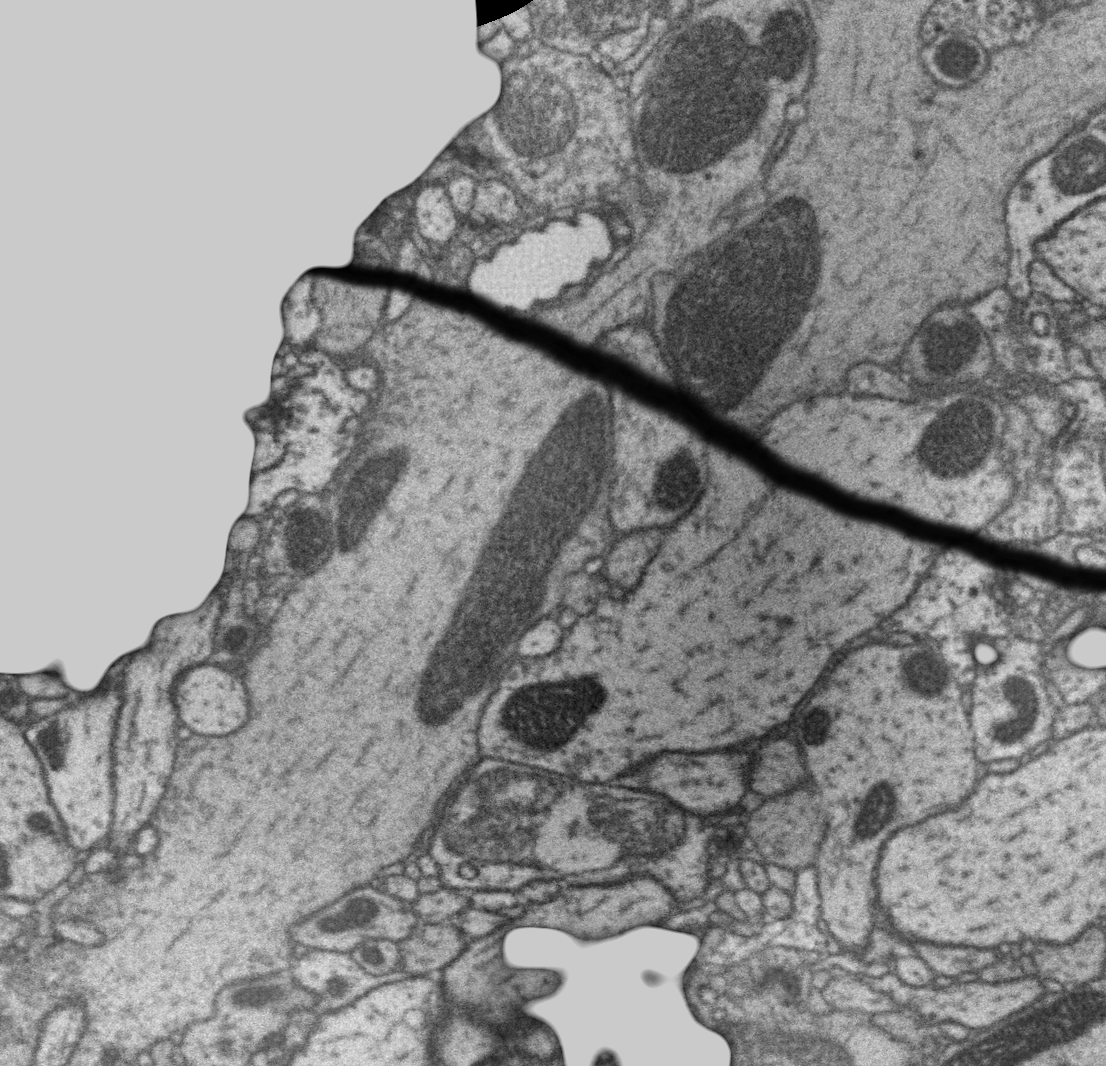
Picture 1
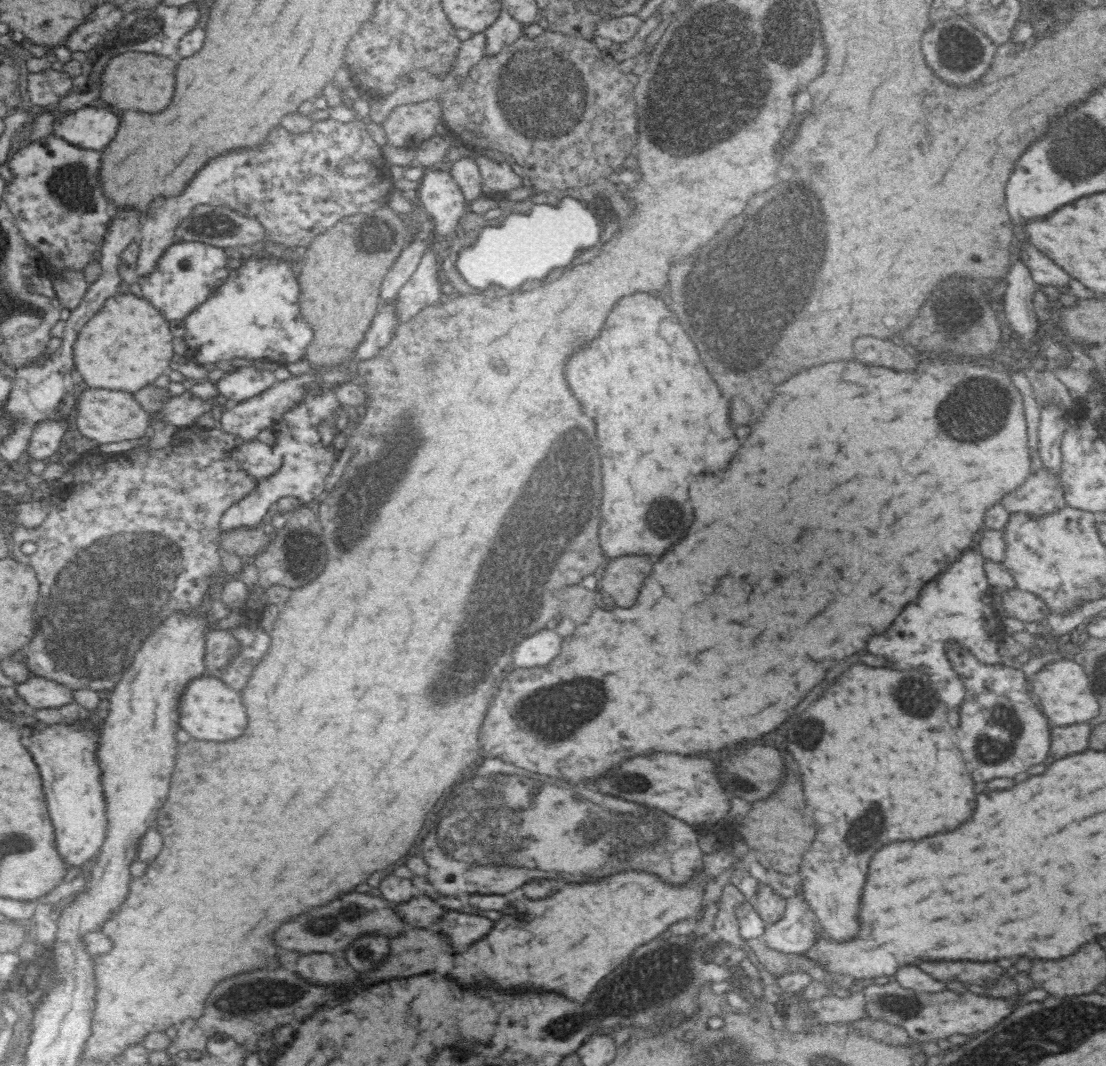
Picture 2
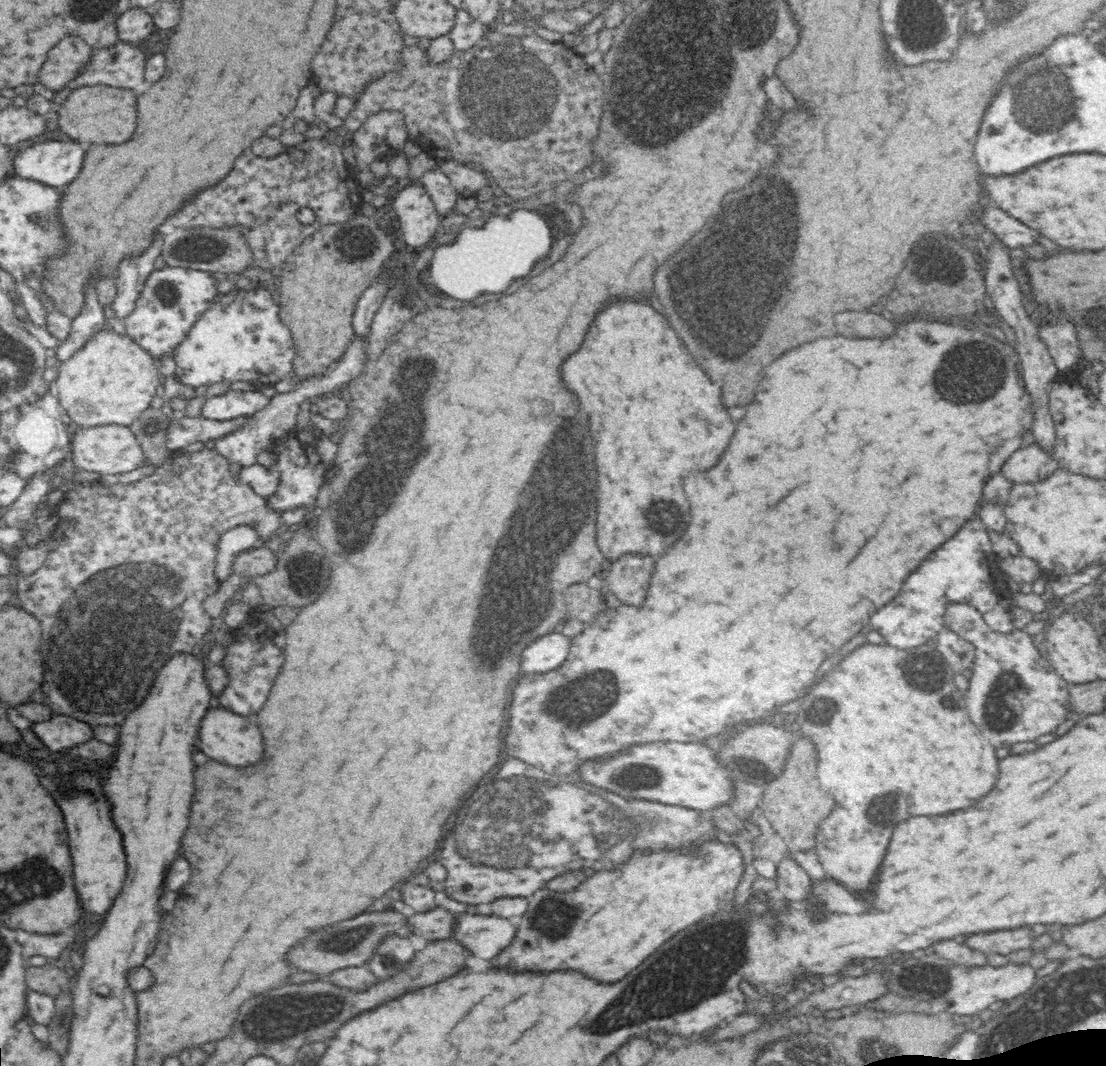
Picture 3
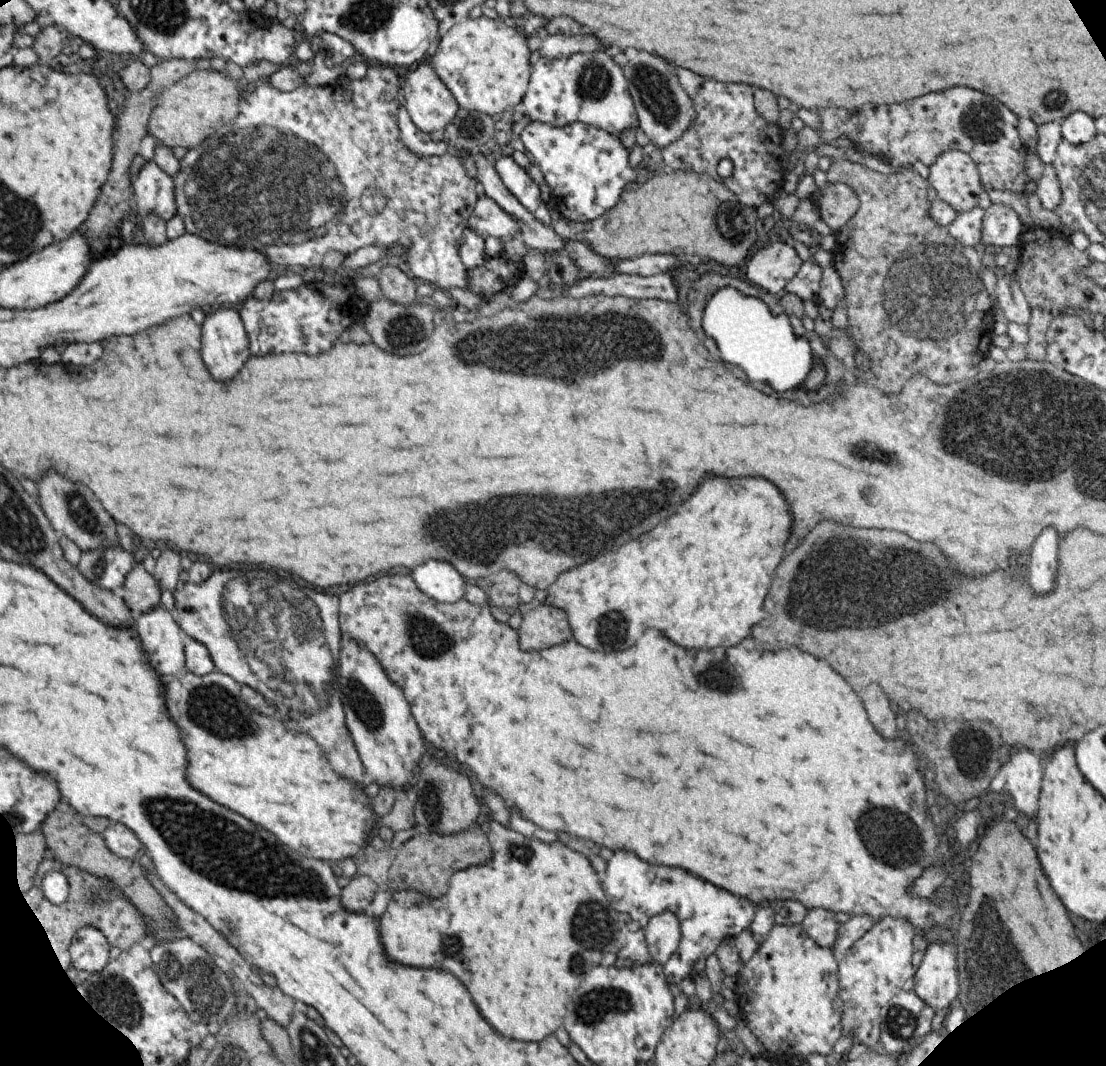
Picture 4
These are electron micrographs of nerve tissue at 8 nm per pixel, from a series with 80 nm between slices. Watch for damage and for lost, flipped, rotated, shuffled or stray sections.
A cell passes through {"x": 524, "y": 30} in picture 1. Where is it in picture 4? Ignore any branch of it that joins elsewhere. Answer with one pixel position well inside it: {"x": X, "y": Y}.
{"x": 1002, "y": 227}

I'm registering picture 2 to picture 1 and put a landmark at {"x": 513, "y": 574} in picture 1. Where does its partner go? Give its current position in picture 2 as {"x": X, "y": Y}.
{"x": 508, "y": 586}

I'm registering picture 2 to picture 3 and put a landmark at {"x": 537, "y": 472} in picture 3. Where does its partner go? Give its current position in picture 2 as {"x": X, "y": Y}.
{"x": 542, "y": 471}

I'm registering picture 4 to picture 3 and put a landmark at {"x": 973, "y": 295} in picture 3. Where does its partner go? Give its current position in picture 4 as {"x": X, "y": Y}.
{"x": 954, "y": 801}

